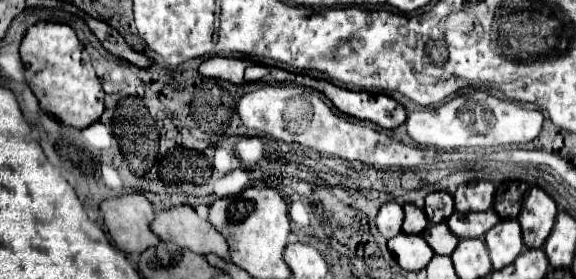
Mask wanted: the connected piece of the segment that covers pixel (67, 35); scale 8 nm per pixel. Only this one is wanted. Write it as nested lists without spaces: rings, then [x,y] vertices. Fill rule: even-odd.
[[[37,22],[25,32],[19,52],[25,66],[25,82],[39,100],[39,106],[45,114],[73,128],[87,128],[101,118],[105,92],[91,66],[87,50],[71,26],[57,22]]]

